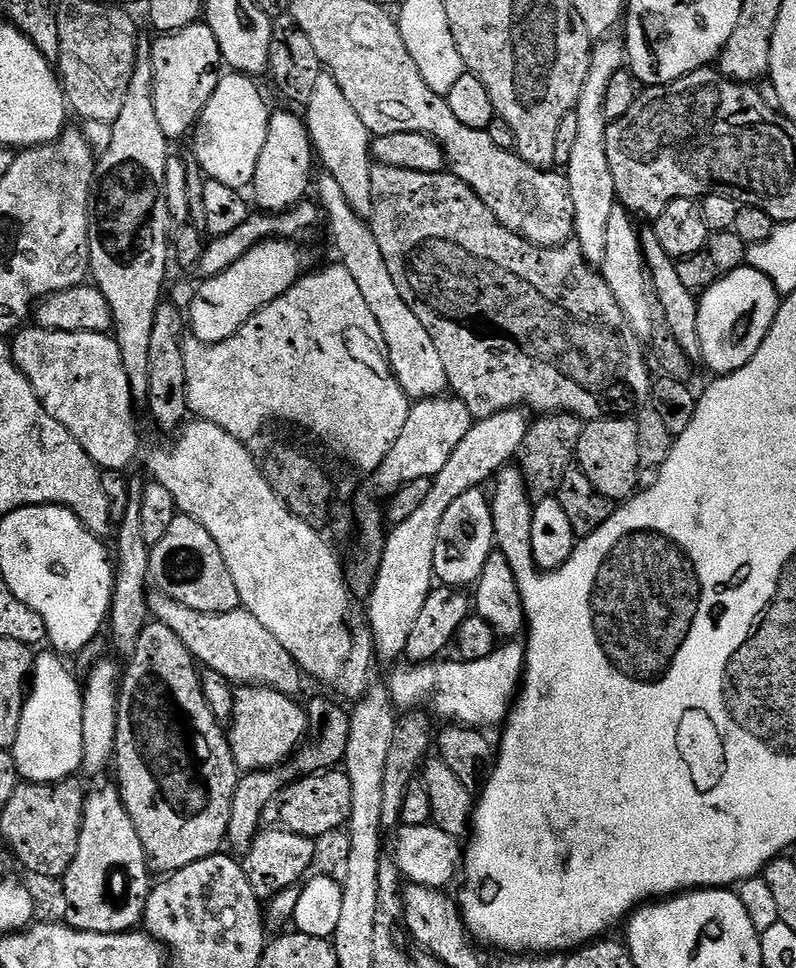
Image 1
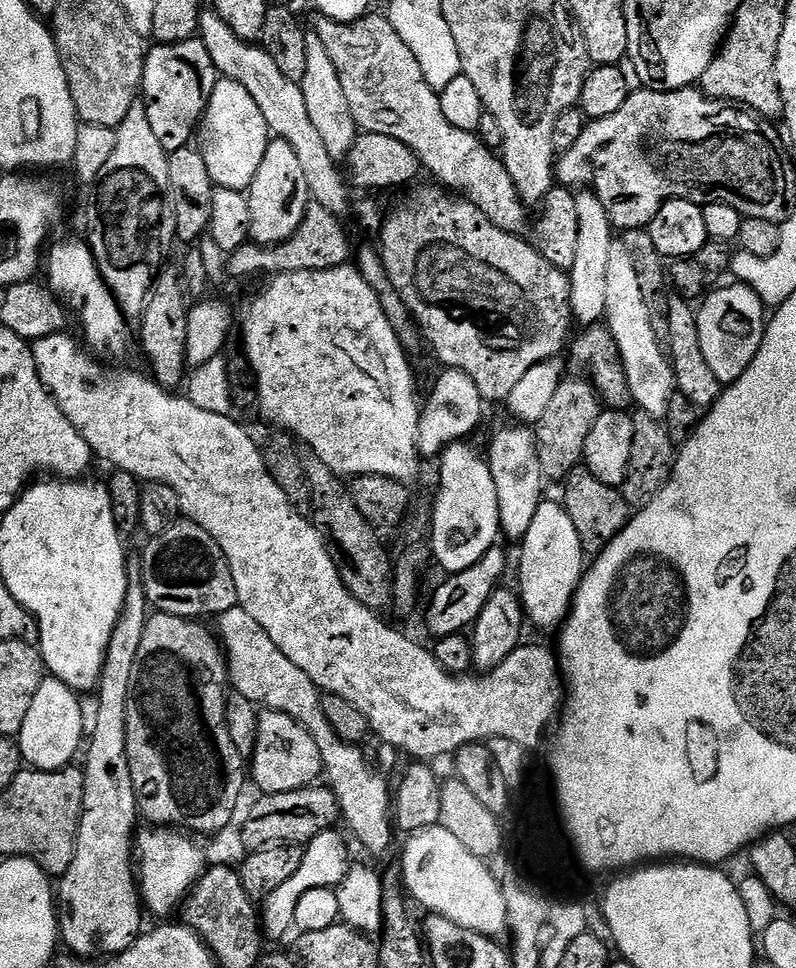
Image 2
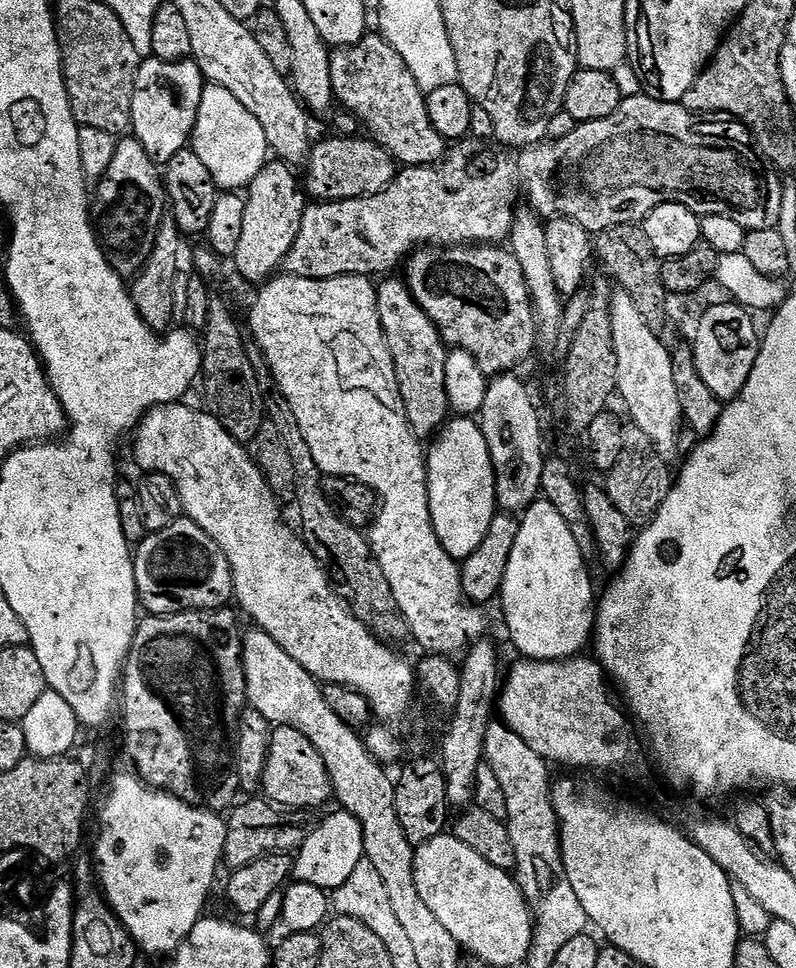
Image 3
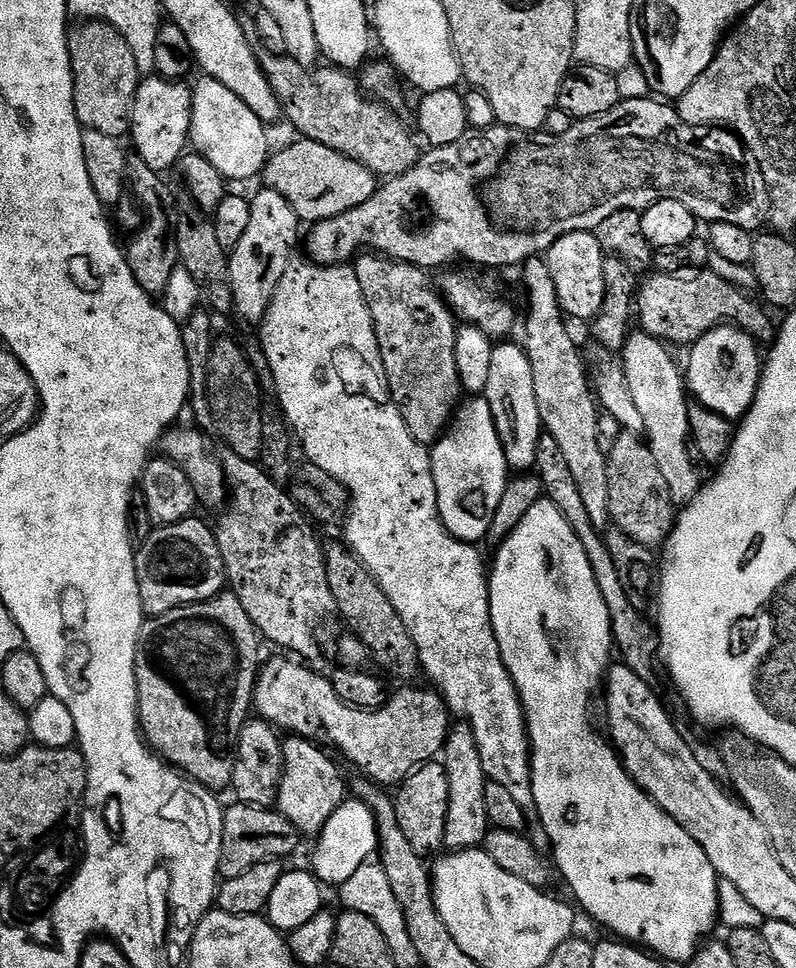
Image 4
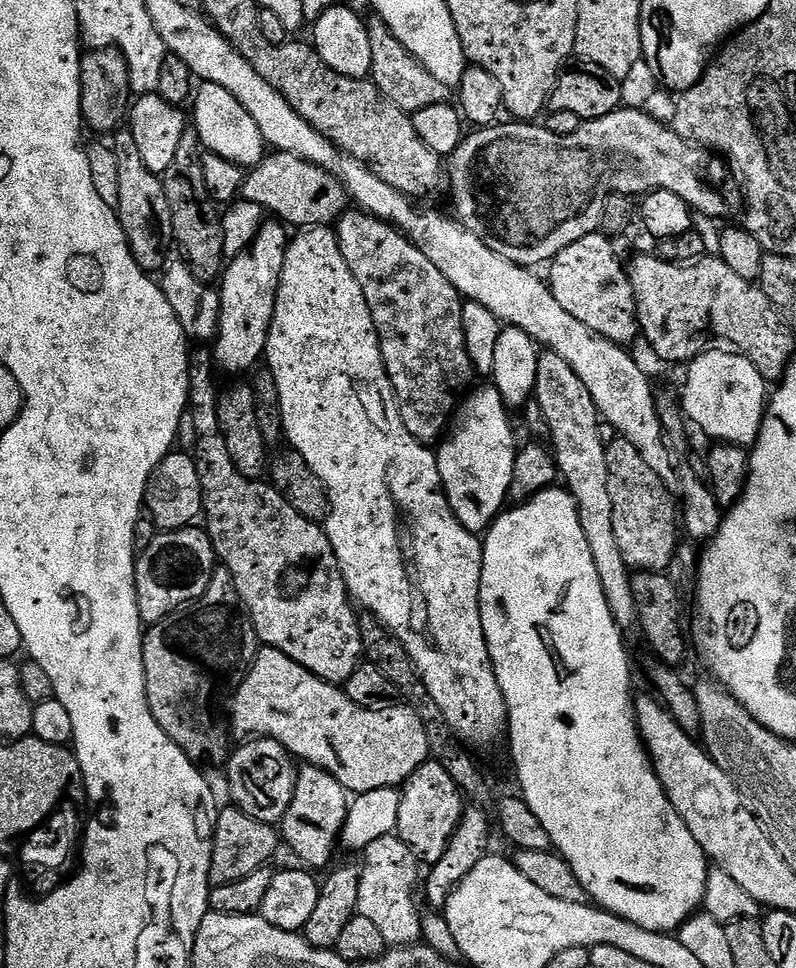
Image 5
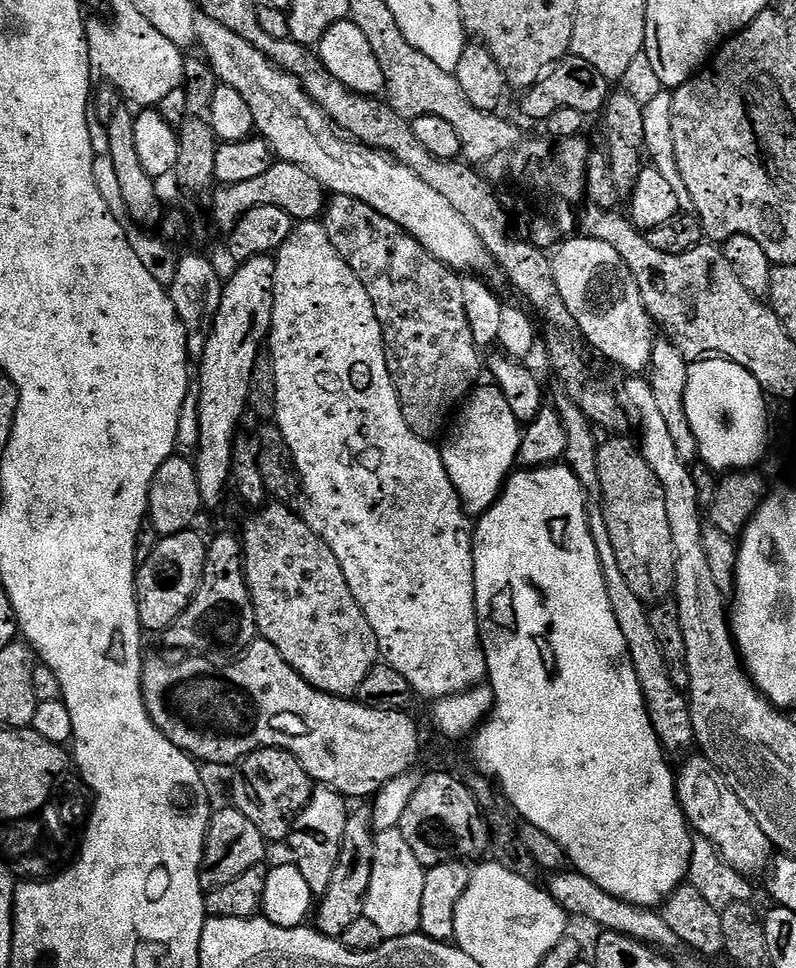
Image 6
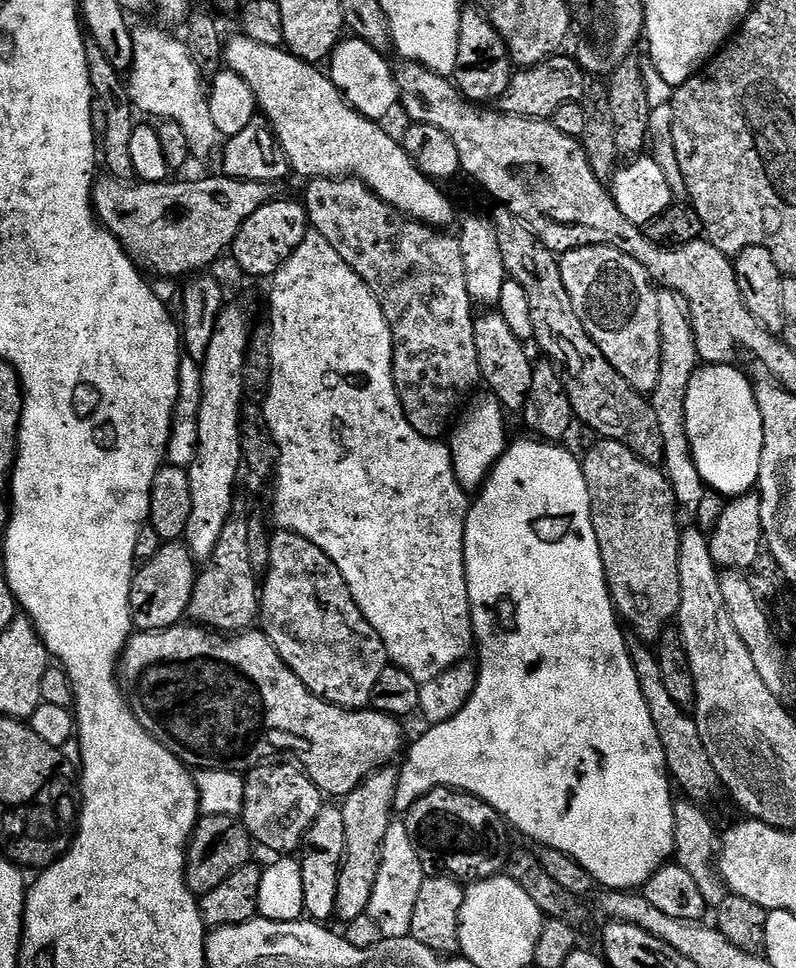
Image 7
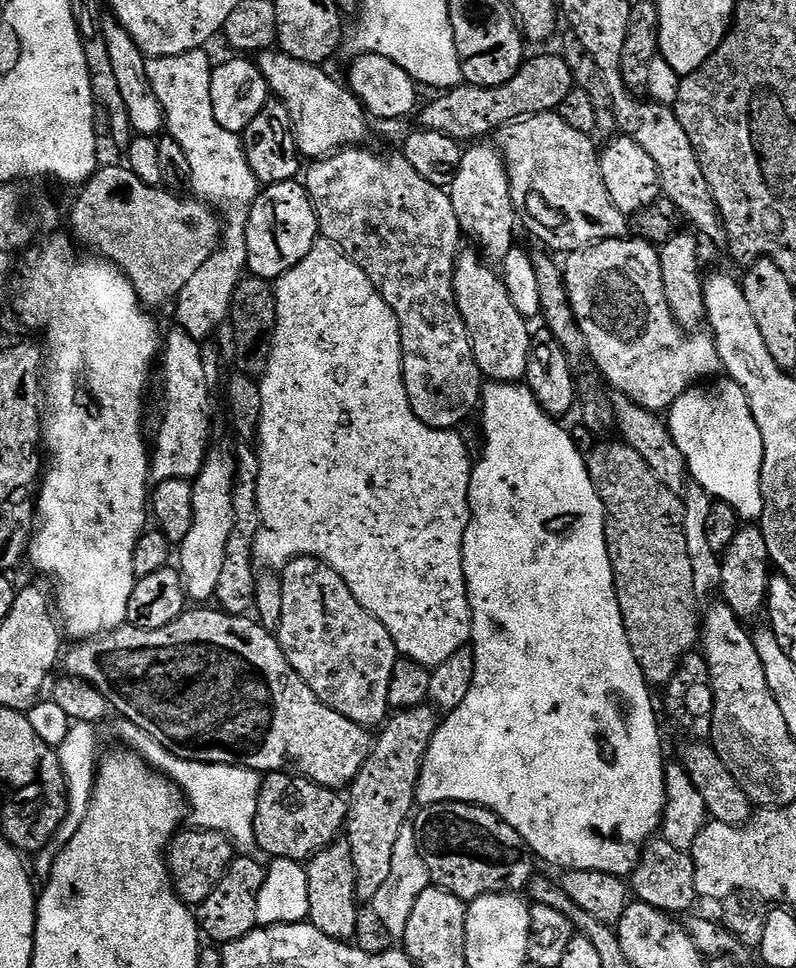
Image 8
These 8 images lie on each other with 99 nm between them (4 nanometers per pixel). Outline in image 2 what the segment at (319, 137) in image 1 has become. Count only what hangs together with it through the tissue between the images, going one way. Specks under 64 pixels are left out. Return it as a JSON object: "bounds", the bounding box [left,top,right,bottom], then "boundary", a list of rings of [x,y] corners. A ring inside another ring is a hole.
{"bounds":[298,30,358,162],"boundary":[[[314,30],[306,31],[306,74],[298,83],[302,98],[306,98],[306,111],[310,113],[310,122],[314,122],[326,150],[330,150],[337,162],[343,161],[358,135],[356,119],[354,114],[350,114],[350,102],[346,102],[346,93],[342,90],[338,70],[334,70],[334,61],[330,59],[330,54],[326,54],[326,46],[322,46],[322,38],[318,38]]]}

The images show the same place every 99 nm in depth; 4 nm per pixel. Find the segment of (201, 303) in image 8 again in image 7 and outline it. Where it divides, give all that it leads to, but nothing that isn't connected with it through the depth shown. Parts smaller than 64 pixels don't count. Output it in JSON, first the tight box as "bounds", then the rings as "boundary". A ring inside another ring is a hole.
{"bounds":[126,27,218,160],"boundary":[[[137,27],[132,34],[133,58],[130,71],[126,76],[128,97],[132,99],[137,113],[157,116],[157,121],[173,120],[186,130],[188,145],[193,157],[204,160],[216,148],[218,133],[210,118],[210,106],[206,84],[202,79],[200,67],[188,53],[183,39],[175,40],[156,28]]]}

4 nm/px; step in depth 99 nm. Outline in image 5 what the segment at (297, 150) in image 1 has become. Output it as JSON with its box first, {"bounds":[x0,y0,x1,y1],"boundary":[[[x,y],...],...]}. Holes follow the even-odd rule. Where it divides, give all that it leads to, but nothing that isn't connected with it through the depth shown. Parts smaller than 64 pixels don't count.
{"bounds":[214,219,289,372],"boundary":[[[265,219],[252,245],[242,254],[231,257],[225,267],[218,284],[220,316],[214,337],[214,360],[221,369],[244,372],[247,368],[255,369],[259,360],[261,363],[268,346],[268,331],[274,318],[276,291],[282,278],[289,239],[289,229],[281,221]]]}

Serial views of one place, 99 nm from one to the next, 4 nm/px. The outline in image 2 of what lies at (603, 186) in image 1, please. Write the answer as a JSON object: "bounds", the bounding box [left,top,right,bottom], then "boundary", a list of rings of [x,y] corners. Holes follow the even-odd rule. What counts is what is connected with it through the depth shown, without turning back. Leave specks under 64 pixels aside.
{"bounds":[570,190,614,326],"boundary":[[[591,190],[576,196],[578,206],[578,247],[574,253],[574,266],[570,270],[572,281],[572,314],[577,325],[592,326],[604,320],[606,302],[606,270],[610,259],[610,246],[614,242],[614,229],[606,214],[606,206]]]}

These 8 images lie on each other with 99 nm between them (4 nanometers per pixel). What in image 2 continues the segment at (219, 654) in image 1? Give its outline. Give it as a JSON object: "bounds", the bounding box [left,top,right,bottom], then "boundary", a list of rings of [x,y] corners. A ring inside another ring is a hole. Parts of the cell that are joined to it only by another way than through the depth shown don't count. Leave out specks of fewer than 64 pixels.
{"bounds":[218,606,394,855],"boundary":[[[237,606],[226,610],[218,617],[218,624],[220,624],[218,639],[228,662],[228,679],[231,687],[238,694],[250,698],[250,702],[261,709],[290,714],[290,718],[294,718],[302,727],[310,730],[310,734],[318,742],[318,750],[322,754],[324,763],[326,784],[336,795],[343,823],[348,823],[349,830],[360,839],[361,846],[370,855],[386,855],[392,848],[394,800],[390,795],[390,786],[388,790],[387,782],[372,769],[371,762],[364,757],[365,749],[355,744],[348,744],[342,738],[338,738],[338,734],[334,734],[334,730],[326,722],[326,714],[322,710],[320,689],[305,672],[298,670],[298,666],[294,666],[294,662],[290,662],[290,658],[286,658],[286,654],[282,654],[282,650],[278,650],[278,646],[274,646],[270,634],[266,634],[266,630],[262,630],[262,626],[258,626],[258,622],[254,622],[254,618],[250,618],[250,614],[246,614],[244,608]]]}

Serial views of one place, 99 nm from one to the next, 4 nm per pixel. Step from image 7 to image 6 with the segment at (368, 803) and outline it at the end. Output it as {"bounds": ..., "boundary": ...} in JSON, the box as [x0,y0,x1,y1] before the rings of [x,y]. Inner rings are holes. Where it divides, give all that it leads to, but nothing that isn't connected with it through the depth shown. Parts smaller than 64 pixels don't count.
{"bounds":[314,807,376,938],"boundary":[[[367,807],[349,811],[346,822],[346,834],[342,834],[342,846],[338,854],[338,866],[334,866],[334,874],[330,878],[330,886],[326,889],[326,894],[319,897],[314,908],[314,927],[323,936],[333,938],[343,938],[346,929],[350,927],[350,922],[358,922],[358,918],[364,915],[364,903],[366,902],[366,890],[370,890],[370,870],[374,870],[374,842],[376,832],[372,826],[372,814]]]}

